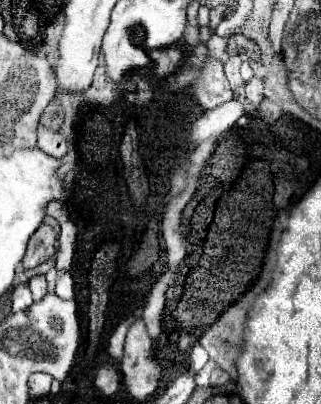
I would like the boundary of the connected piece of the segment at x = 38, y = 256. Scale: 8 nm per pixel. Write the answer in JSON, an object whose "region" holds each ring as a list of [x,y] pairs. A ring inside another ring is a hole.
{"region":[[[46,223],[40,225],[28,241],[28,249],[26,249],[26,255],[22,259],[24,269],[34,269],[40,263],[48,261],[54,255],[54,239],[56,237],[54,237],[52,227],[46,225]]]}

